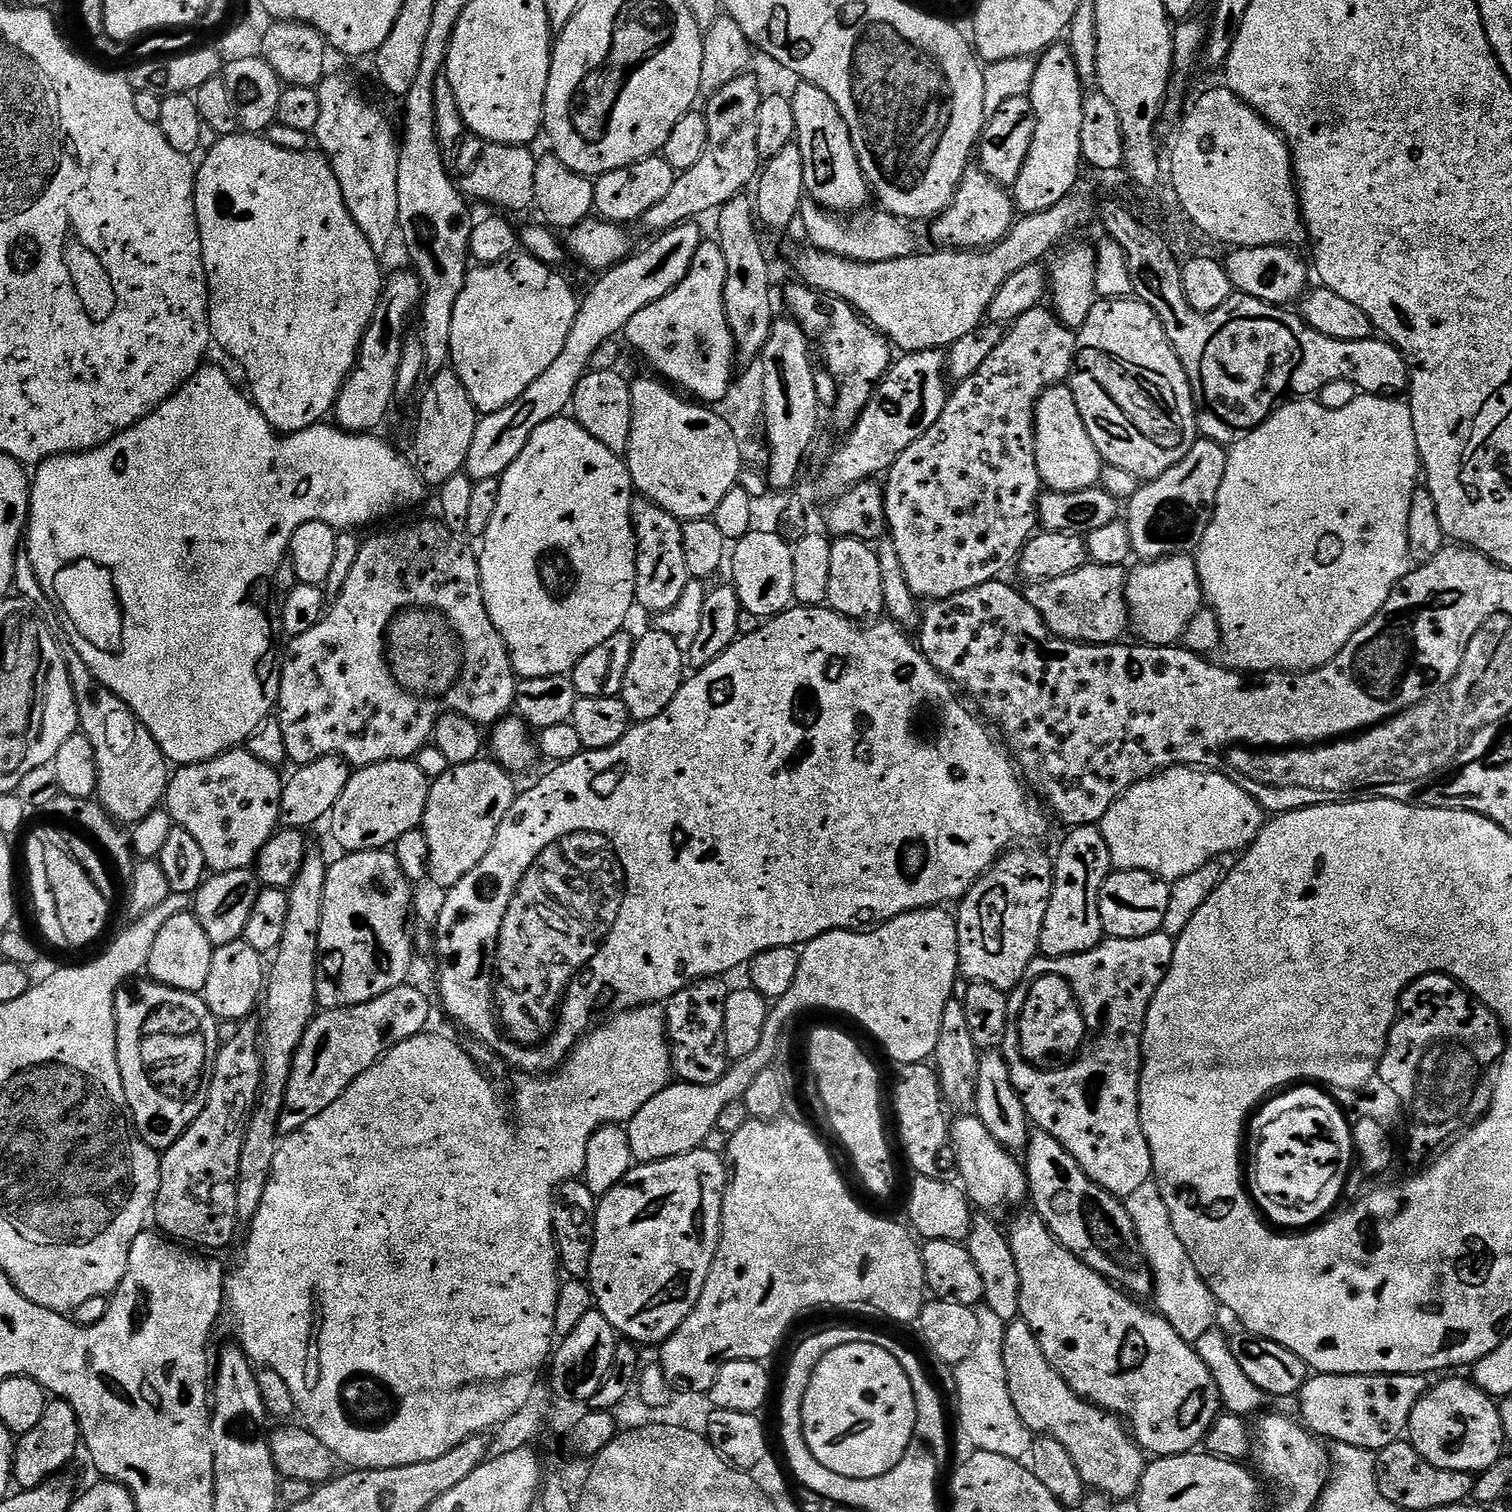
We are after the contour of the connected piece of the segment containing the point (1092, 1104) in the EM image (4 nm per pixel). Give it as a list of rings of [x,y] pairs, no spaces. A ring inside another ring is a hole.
[[[1162,930],[1150,934],[1146,938],[1134,938],[1133,940],[1113,940],[1105,938],[1100,941],[1098,947],[1089,952],[1083,952],[1077,956],[1058,956],[1055,958],[1037,958],[1030,962],[1030,966],[1026,966],[1026,974],[1023,982],[1016,985],[1011,992],[1007,993],[1008,1005],[1006,1006],[1006,1034],[1004,1035],[1004,1043],[1002,1045],[1002,1055],[1006,1066],[1010,1070],[1010,1082],[1014,1086],[1014,1090],[1018,1094],[1018,1098],[1022,1102],[1022,1106],[1026,1110],[1029,1121],[1039,1131],[1050,1134],[1050,1138],[1054,1138],[1071,1156],[1074,1162],[1078,1162],[1078,1166],[1082,1166],[1082,1170],[1097,1184],[1102,1186],[1102,1190],[1106,1190],[1112,1196],[1126,1198],[1130,1194],[1134,1194],[1134,1190],[1140,1189],[1145,1182],[1153,1179],[1152,1159],[1150,1158],[1150,1146],[1146,1142],[1146,1134],[1142,1130],[1142,1122],[1140,1121],[1140,1066],[1142,1063],[1142,1045],[1144,1042],[1144,1023],[1146,1022],[1146,1014],[1150,1010],[1150,1002],[1154,998],[1154,994],[1158,990],[1158,986],[1162,986],[1162,978],[1166,978],[1170,962],[1174,958],[1174,946],[1176,945],[1173,937],[1167,936]],[[1044,977],[1060,977],[1062,981],[1067,981],[1072,988],[1076,1001],[1080,1005],[1080,1010],[1085,1020],[1085,1030],[1087,1032],[1084,1037],[1084,1044],[1080,1047],[1080,1055],[1070,1064],[1065,1064],[1062,1068],[1053,1068],[1045,1070],[1043,1068],[1035,1068],[1032,1064],[1025,1060],[1020,1052],[1019,1044],[1019,1018],[1022,1014],[1023,1006],[1026,1003],[1029,985],[1035,983]]]

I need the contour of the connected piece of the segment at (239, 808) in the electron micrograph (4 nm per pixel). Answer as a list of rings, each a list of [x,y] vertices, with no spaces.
[[[244,746],[232,748],[206,762],[185,764],[171,773],[166,811],[172,817],[175,827],[186,830],[186,834],[198,841],[209,873],[242,870],[255,865],[262,846],[266,846],[266,842],[277,832],[280,824],[280,803],[285,785],[282,776],[280,780],[280,774],[266,762],[258,762],[258,758],[254,758],[254,754],[250,754]]]

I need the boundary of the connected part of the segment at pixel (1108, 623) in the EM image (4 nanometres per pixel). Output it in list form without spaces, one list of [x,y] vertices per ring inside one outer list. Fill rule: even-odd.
[[[1083,564],[1074,574],[1053,580],[1029,583],[1026,595],[1030,606],[1038,610],[1042,622],[1058,638],[1073,640],[1075,644],[1114,644],[1130,628],[1128,606],[1128,577],[1121,566]]]

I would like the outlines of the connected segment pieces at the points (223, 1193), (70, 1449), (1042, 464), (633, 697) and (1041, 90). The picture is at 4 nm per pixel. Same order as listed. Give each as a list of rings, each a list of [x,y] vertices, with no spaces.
[[[244,1022],[239,1025],[240,1032],[236,1032],[233,1034],[232,1037],[229,1038],[228,1041],[225,1042],[224,1045],[221,1046],[220,1052],[219,1048],[218,1051],[215,1053],[214,1056],[214,1063],[212,1066],[212,1080],[208,1084],[208,1093],[206,1094],[206,1106],[202,1106],[202,1114],[198,1114],[198,1118],[194,1118],[194,1122],[189,1126],[189,1128],[181,1134],[181,1136],[178,1138],[178,1142],[174,1142],[174,1146],[170,1146],[169,1148],[163,1149],[162,1155],[160,1157],[160,1189],[158,1190],[158,1194],[156,1195],[156,1206],[154,1209],[154,1224],[156,1220],[155,1227],[159,1229],[163,1235],[177,1241],[177,1242],[183,1242],[185,1245],[188,1246],[195,1246],[197,1249],[200,1250],[208,1250],[204,1248],[224,1248],[227,1246],[228,1243],[231,1242],[232,1239],[236,1236],[236,1228],[238,1229],[238,1221],[236,1219],[236,1179],[238,1178],[238,1158],[242,1154],[242,1142],[244,1141],[244,1131],[248,1129],[248,1120],[252,1117],[252,1112],[256,1109],[256,1101],[260,1098],[260,1087],[262,1086],[262,1078],[264,1077],[264,1057],[262,1055],[262,1032],[259,1027],[256,1028],[254,1025],[252,1025],[252,1022]]]
[[[49,1399],[46,1410],[34,1430],[19,1437],[12,1458],[12,1479],[21,1489],[37,1488],[46,1480],[51,1480],[76,1456],[76,1447],[82,1444],[80,1423],[74,1410],[65,1400]]]
[[[1071,387],[1047,388],[1036,404],[1036,465],[1043,487],[1053,492],[1077,492],[1100,484],[1102,461],[1098,446],[1086,434]]]
[[[659,630],[651,631],[636,640],[630,667],[626,670],[626,682],[622,682],[619,695],[636,722],[658,718],[658,714],[662,714],[662,710],[674,702],[674,694],[678,694],[686,679],[686,653],[675,644],[670,634],[662,634]]]
[[[1054,43],[1039,53],[1034,82],[1027,95],[1036,115],[1034,142],[1030,142],[1030,154],[1022,166],[1022,174],[1018,174],[1016,183],[1010,188],[1010,195],[1021,213],[1050,210],[1050,206],[1058,206],[1062,198],[1077,191],[1084,159],[1082,106],[1085,95],[1074,54],[1067,43]]]

